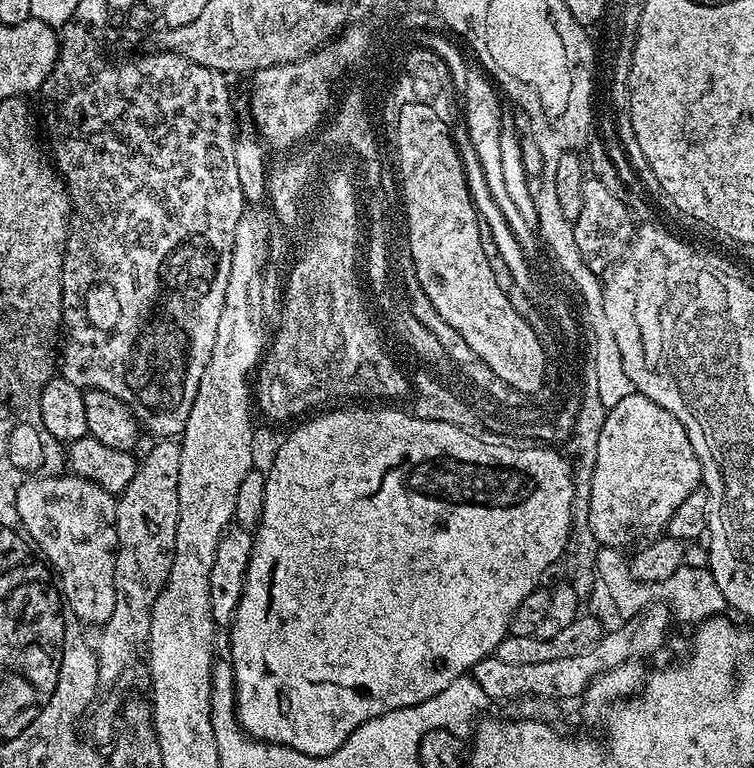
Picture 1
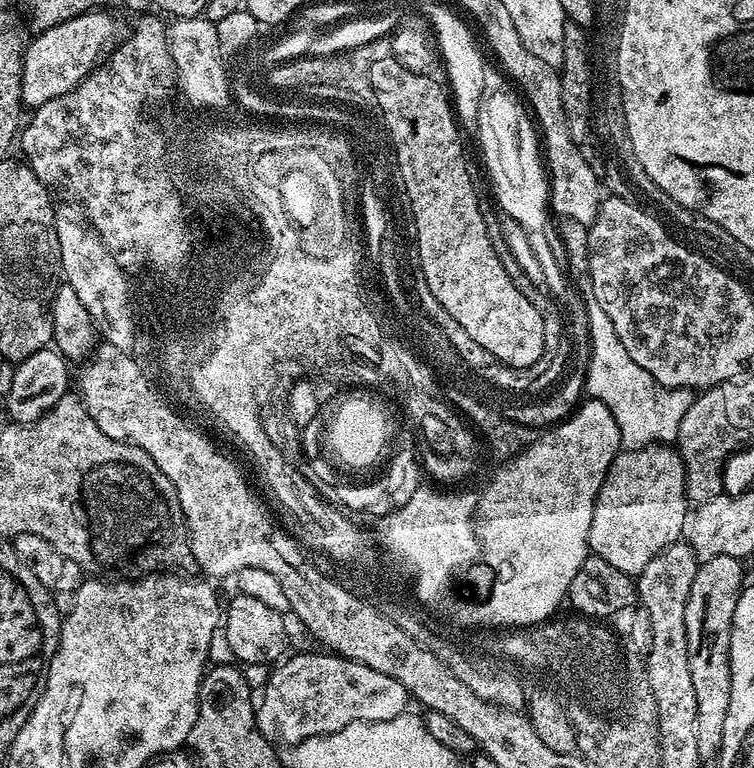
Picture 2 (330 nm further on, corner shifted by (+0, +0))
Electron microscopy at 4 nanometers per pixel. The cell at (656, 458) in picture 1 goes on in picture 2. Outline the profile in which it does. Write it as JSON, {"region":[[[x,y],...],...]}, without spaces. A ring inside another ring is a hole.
{"region":[[[647,444],[621,451],[612,459],[598,490],[588,535],[591,555],[606,558],[617,570],[638,574],[650,558],[681,539],[680,516],[687,517],[689,512],[679,451],[670,450],[666,444]]]}

